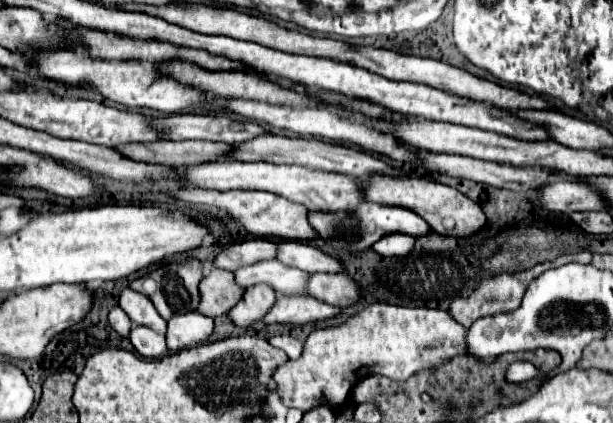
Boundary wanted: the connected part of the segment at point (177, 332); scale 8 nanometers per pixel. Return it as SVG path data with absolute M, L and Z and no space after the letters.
M198 311L184 313L178 317L172 317L168 321L168 331L166 331L166 343L172 353L200 345L208 341L212 335L214 321Z

